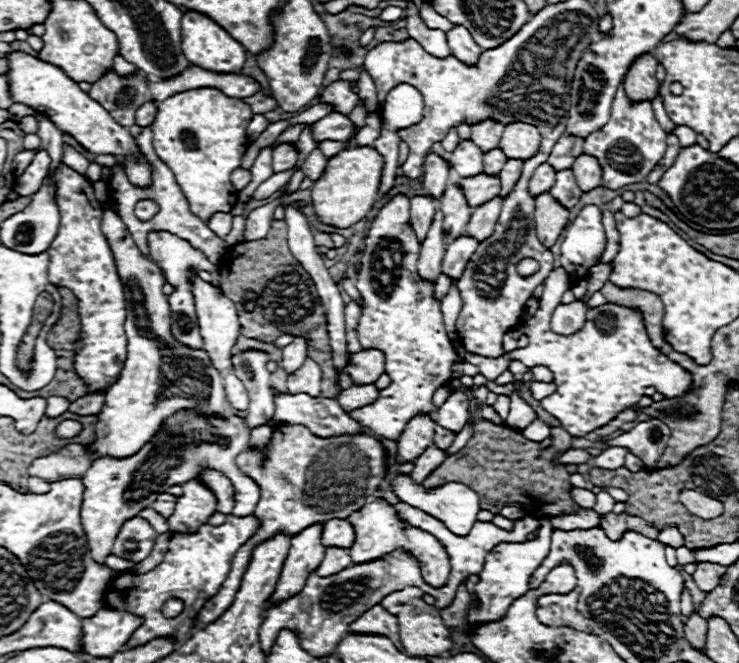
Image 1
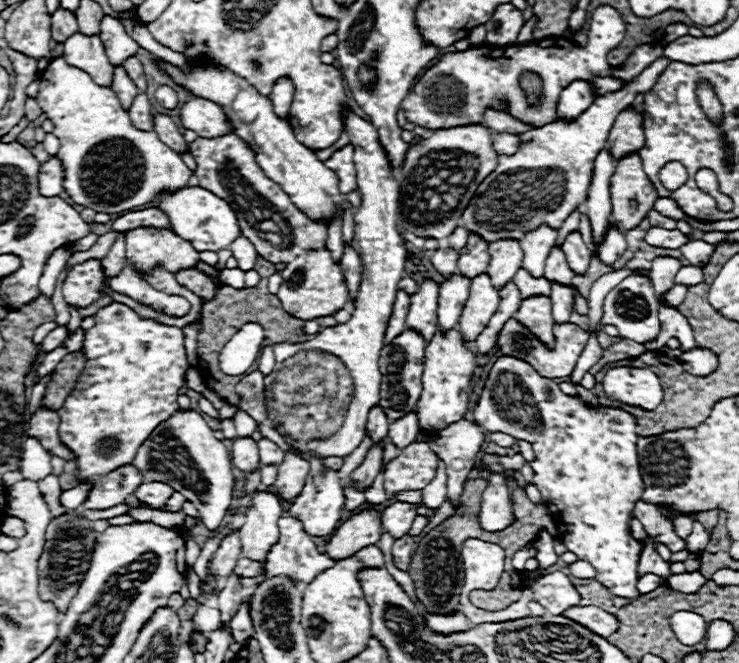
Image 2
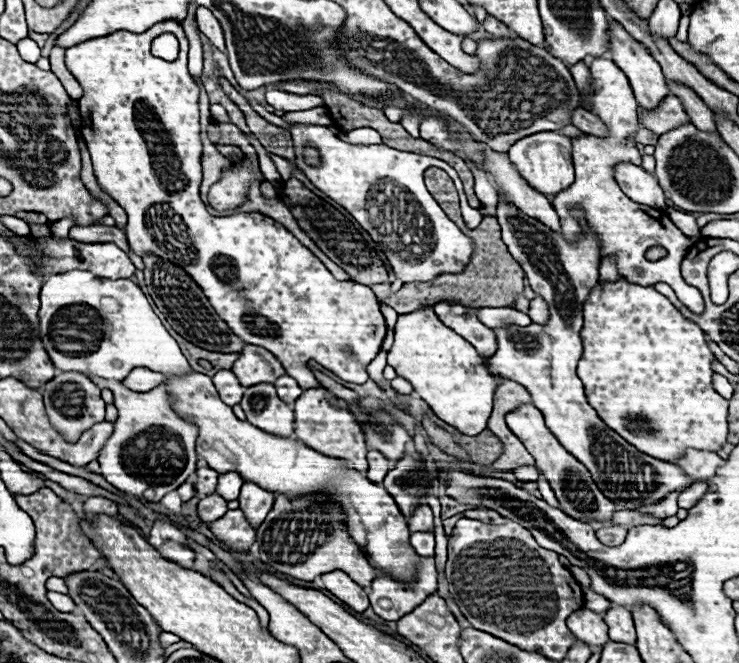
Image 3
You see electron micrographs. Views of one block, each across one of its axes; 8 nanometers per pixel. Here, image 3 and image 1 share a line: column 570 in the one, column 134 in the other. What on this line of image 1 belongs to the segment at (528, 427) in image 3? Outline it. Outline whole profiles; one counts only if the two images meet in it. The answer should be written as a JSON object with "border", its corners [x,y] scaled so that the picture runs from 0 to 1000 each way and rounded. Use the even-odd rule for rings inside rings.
{"border":[[[244,621],[227,630],[222,649],[187,685],[176,691],[135,691],[124,697],[124,703],[111,718],[116,733],[111,757],[111,796],[116,802],[124,842],[133,851],[143,851],[143,839],[152,836],[154,811],[160,808],[165,787],[171,787],[171,781],[187,778],[189,769],[200,766],[214,751],[211,739],[225,742],[230,730],[238,733],[260,724],[271,700],[303,712],[317,727],[319,742],[314,775],[327,781],[338,778],[352,751],[352,742],[346,727],[330,718],[319,703],[319,688],[336,676],[336,661],[338,649],[322,627],[295,633]]]}

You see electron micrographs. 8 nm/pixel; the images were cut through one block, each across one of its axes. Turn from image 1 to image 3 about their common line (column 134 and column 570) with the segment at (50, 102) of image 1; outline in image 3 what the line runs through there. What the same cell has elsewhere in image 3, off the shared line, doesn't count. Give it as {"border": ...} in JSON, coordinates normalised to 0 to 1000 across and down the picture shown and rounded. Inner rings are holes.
{"border":[[[728,199],[698,211],[685,232],[712,278],[736,296],[750,296],[774,278],[774,217],[769,205],[755,199]]]}

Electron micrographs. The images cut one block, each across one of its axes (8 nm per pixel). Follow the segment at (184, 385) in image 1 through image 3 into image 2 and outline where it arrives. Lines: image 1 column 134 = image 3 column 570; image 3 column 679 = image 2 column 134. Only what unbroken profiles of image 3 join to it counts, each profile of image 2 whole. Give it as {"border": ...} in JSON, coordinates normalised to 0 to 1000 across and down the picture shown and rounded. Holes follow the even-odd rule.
{"border":[[[179,700],[162,703],[160,709],[133,721],[114,754],[114,766],[119,769],[143,769],[149,763],[165,760],[189,730],[195,727],[195,718],[187,706]]]}

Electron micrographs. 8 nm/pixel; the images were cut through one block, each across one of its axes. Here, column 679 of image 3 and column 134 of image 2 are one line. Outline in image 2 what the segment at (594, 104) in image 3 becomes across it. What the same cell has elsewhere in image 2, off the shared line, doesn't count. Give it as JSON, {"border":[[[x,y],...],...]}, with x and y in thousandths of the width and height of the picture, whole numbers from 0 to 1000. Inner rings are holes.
{"border":[[[184,344],[184,347],[173,347],[171,350],[171,401],[165,404],[165,410],[154,419],[149,419],[146,431],[154,437],[154,440],[162,440],[162,443],[171,443],[171,446],[179,446],[195,459],[203,459],[208,465],[217,465],[227,474],[235,474],[235,477],[246,477],[257,459],[254,452],[249,452],[246,446],[230,446],[230,443],[219,443],[214,437],[208,437],[195,419],[192,413],[217,401],[217,404],[225,404],[227,410],[233,413],[241,413],[244,407],[252,407],[252,404],[260,404],[265,401],[268,395],[268,380],[260,374],[257,365],[241,359],[233,347],[211,347],[211,344]]]}

